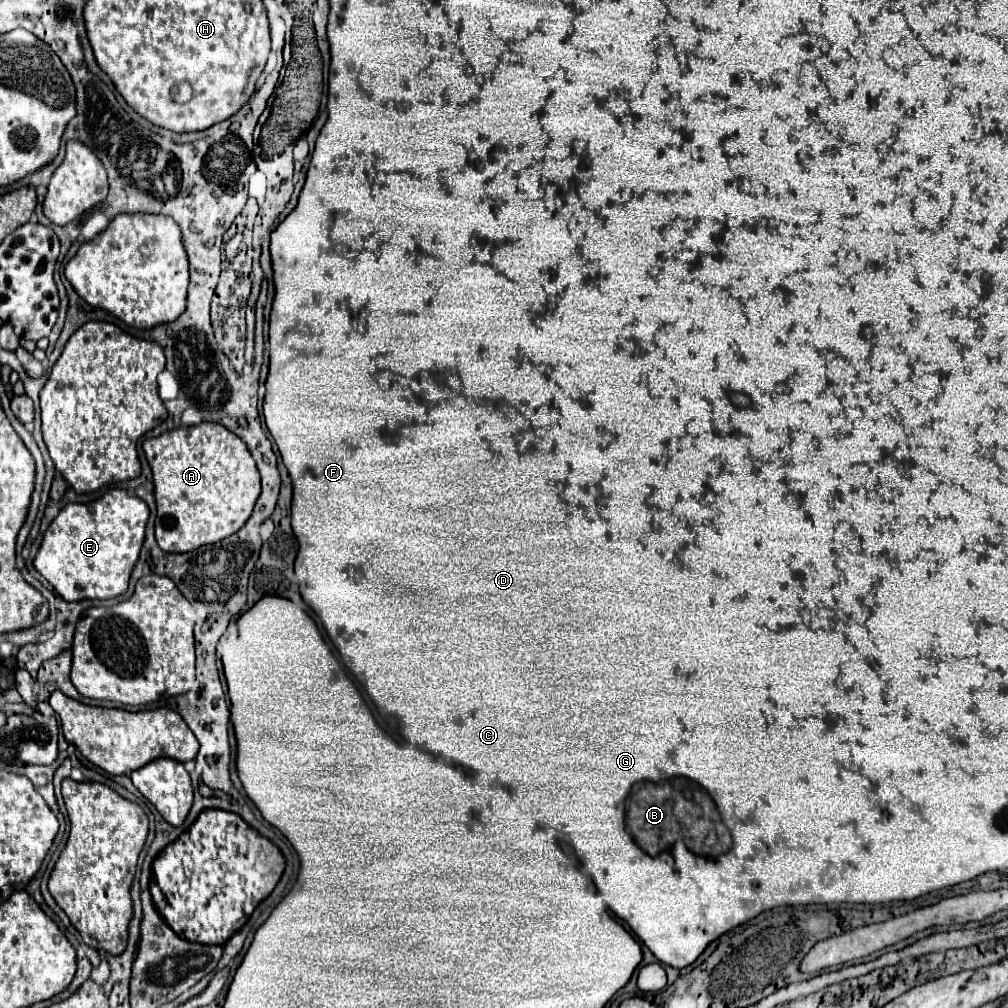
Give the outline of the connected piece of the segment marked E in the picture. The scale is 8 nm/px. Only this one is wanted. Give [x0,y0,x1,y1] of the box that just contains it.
[34,488,148,602]

